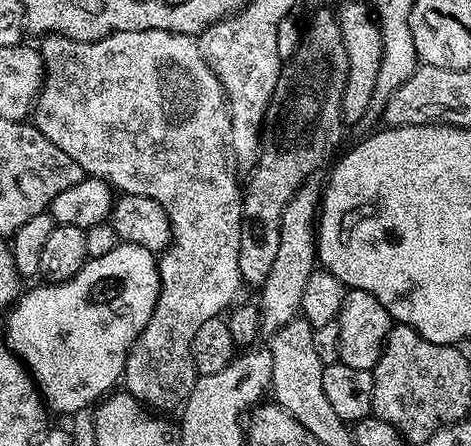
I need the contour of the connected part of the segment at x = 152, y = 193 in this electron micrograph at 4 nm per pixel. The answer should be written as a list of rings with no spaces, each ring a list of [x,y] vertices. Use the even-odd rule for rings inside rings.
[[[121,31],[96,41],[74,41],[58,35],[44,36],[42,41],[44,75],[43,86],[39,88],[39,98],[35,101],[33,110],[35,128],[41,131],[41,135],[45,135],[45,139],[49,139],[49,143],[61,147],[61,151],[65,151],[65,155],[69,155],[69,159],[73,159],[73,163],[77,163],[83,168],[86,176],[101,178],[111,186],[112,190],[118,191],[120,194],[145,195],[145,199],[153,199],[157,203],[161,203],[161,207],[169,215],[171,244],[158,258],[159,294],[157,295],[157,307],[153,307],[153,315],[149,319],[149,323],[145,323],[145,331],[141,331],[141,335],[131,344],[131,350],[127,352],[127,362],[123,368],[121,381],[126,392],[132,393],[148,409],[158,411],[163,415],[171,415],[174,409],[175,412],[182,410],[184,403],[189,399],[189,391],[193,391],[195,386],[197,374],[191,350],[193,335],[197,335],[197,331],[200,329],[201,323],[205,323],[205,319],[220,316],[236,300],[234,297],[238,295],[239,289],[241,290],[242,277],[237,267],[237,255],[241,251],[243,193],[240,184],[238,187],[235,183],[234,171],[236,172],[236,170],[229,160],[231,112],[227,106],[227,95],[223,92],[217,75],[209,67],[209,63],[204,57],[204,50],[201,45],[200,47],[198,45],[200,42],[189,35],[170,33],[169,31]]]

